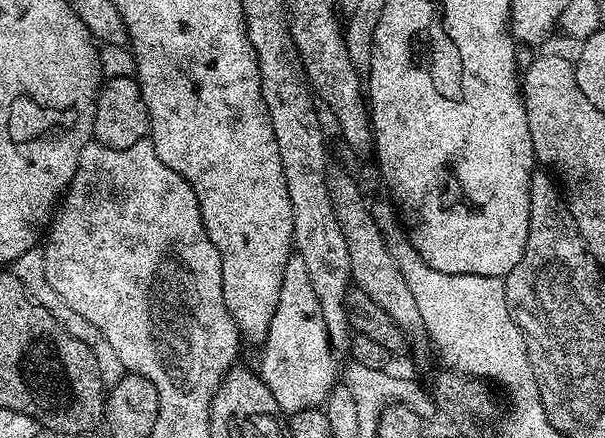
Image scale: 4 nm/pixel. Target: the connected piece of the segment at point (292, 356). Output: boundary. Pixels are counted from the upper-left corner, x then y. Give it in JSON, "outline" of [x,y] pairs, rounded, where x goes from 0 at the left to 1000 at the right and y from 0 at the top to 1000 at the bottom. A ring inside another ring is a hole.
{"outline":[[[494,582],[478,587],[473,619],[466,619],[466,664],[460,664],[460,692],[433,795],[426,849],[446,902],[453,902],[458,936],[471,934],[471,945],[481,947],[534,927],[552,877],[555,824],[549,817],[552,799],[532,737],[512,626]]]}

